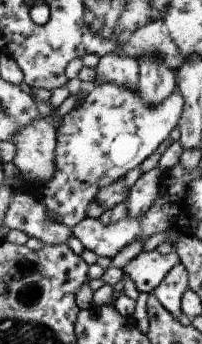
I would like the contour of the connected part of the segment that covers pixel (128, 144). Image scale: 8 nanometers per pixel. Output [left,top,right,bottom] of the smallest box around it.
[18,83,186,228]

